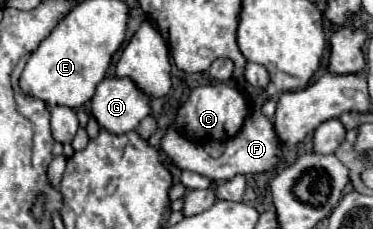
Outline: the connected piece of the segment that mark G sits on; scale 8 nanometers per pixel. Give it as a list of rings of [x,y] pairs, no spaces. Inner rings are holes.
[[[104,78],[90,100],[90,116],[110,134],[128,134],[136,130],[140,120],[148,114],[148,96],[128,78]]]

